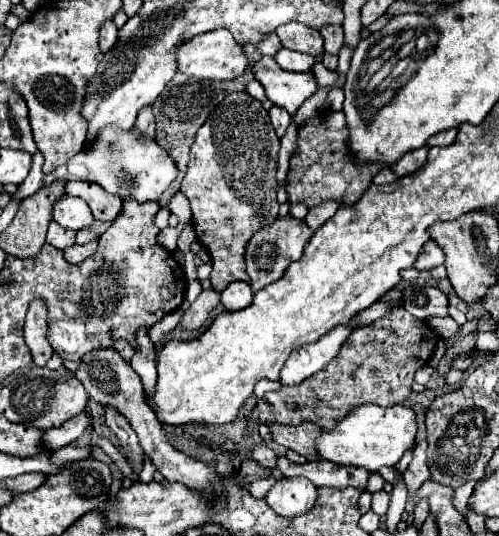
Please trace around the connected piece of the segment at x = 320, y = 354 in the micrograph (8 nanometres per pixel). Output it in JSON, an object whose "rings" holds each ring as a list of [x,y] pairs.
{"rings":[[[348,320],[348,324],[340,324],[320,340],[312,344],[304,344],[302,348],[296,348],[282,368],[280,382],[300,384],[302,380],[322,370],[338,354],[338,350],[342,348],[342,344],[352,332],[354,332],[354,326],[352,326],[352,320]]]}

